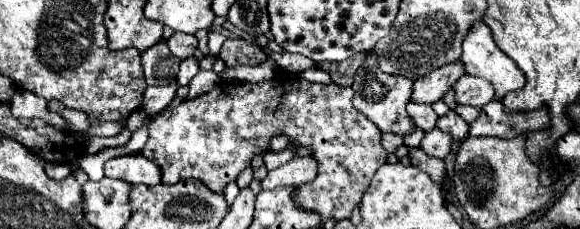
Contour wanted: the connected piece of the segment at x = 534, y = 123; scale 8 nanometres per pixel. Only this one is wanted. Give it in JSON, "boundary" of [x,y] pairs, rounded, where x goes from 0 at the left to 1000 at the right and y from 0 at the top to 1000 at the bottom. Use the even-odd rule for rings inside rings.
{"boundary":[[[848,437],[838,454],[817,541],[810,541],[810,594],[855,594],[886,603],[903,576],[928,576],[948,559],[948,498],[941,472],[917,489],[872,489],[866,445]]]}

